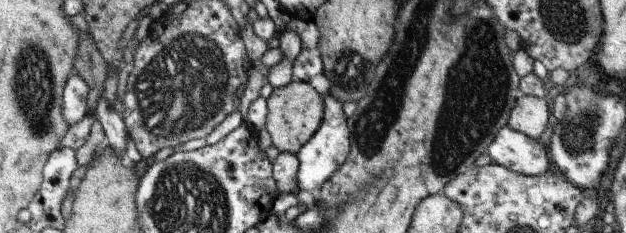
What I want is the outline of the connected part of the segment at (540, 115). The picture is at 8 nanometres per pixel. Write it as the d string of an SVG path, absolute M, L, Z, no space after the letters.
M523 94L514 102L506 127L538 140L545 130L549 120L548 115L547 104L543 97Z

